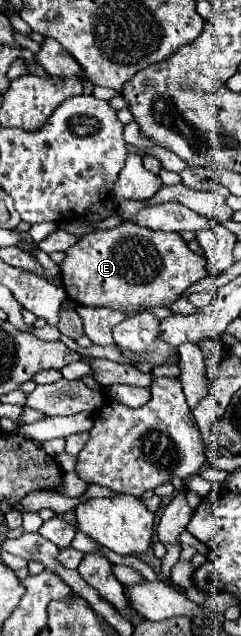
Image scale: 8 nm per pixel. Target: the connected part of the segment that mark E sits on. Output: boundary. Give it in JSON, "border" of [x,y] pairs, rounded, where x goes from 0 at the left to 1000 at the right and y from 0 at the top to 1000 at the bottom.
{"border":[[[506,349],[465,362],[390,362],[274,393],[249,412],[257,450],[282,469],[373,484],[473,484],[556,497],[598,484],[714,481],[772,453],[863,434],[846,403],[805,399],[739,365],[589,358]]]}

